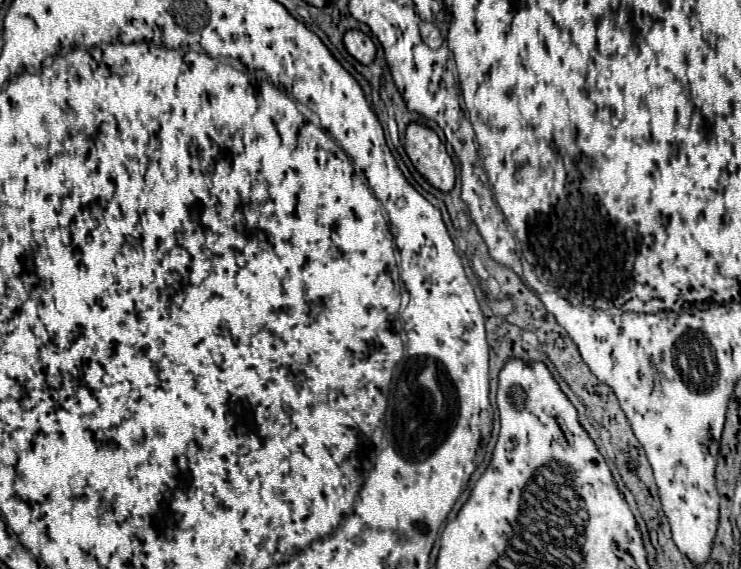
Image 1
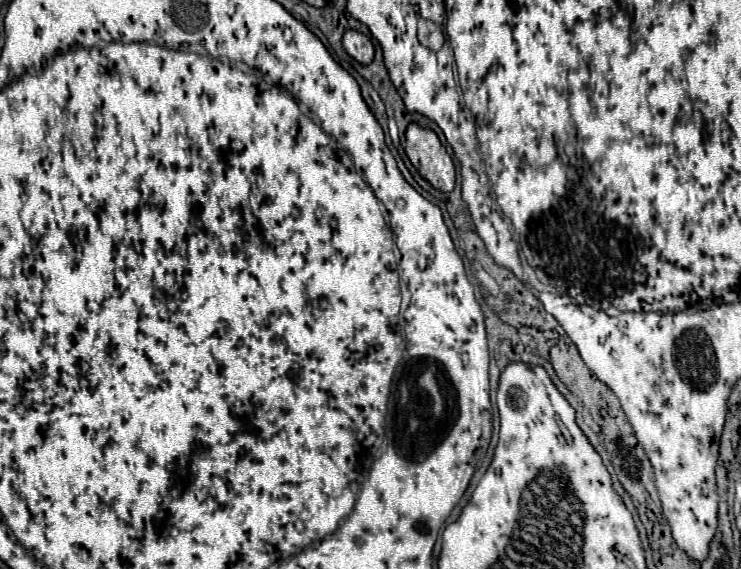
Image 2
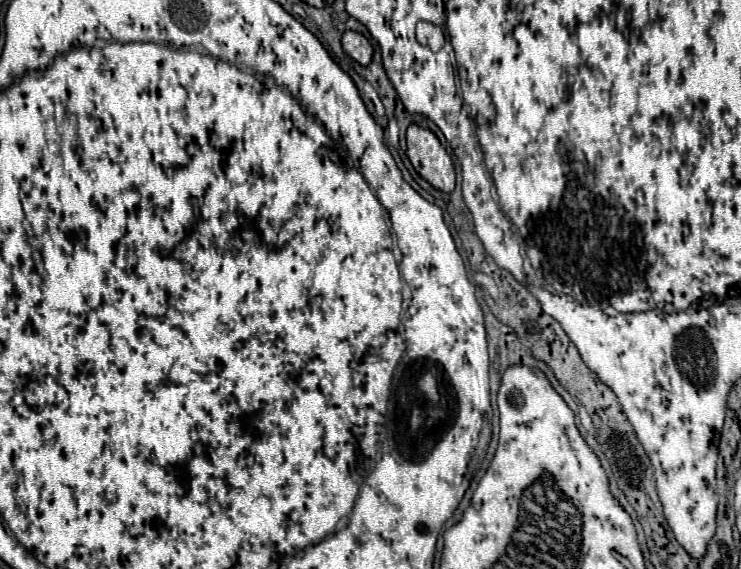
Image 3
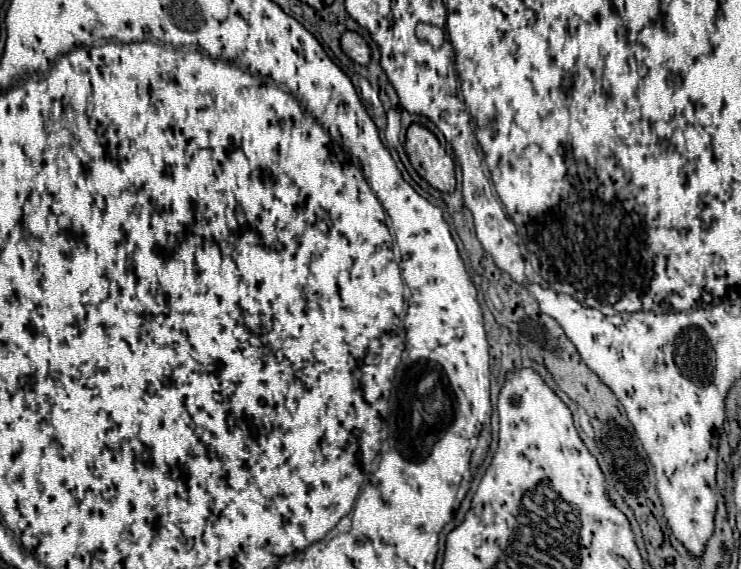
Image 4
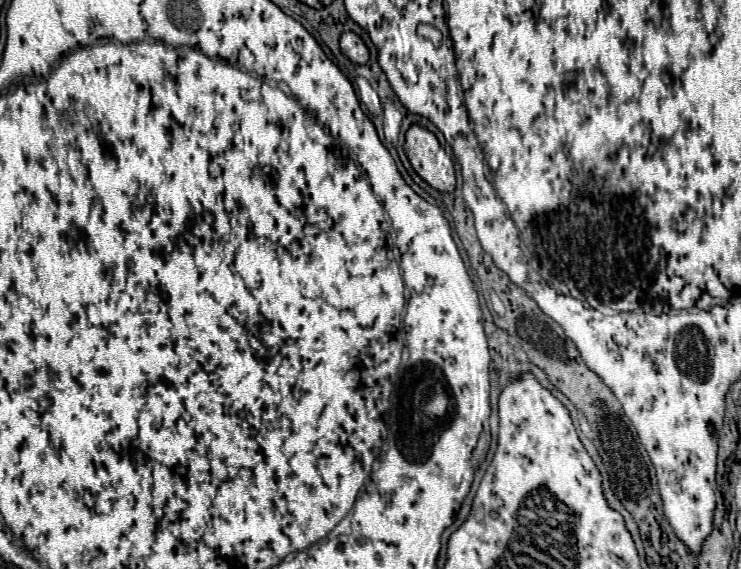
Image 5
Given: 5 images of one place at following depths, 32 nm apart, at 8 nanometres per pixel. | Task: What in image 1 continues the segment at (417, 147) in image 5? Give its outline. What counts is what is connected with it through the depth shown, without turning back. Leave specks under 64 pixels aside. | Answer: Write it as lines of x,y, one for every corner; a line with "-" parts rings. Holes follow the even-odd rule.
410,124
406,130
404,150
414,168
438,190
450,192
454,188
456,170
454,162
440,142
438,134
426,126

